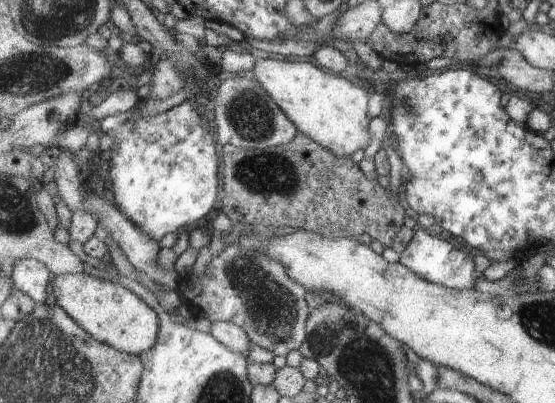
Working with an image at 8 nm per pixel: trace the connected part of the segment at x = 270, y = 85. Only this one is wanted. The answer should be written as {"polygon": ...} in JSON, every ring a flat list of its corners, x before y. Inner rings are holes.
{"polygon":[[259,58,248,74,261,82,281,111,295,123,299,133,311,137,331,153,351,157,355,151,364,151,369,145,369,123,373,118,367,114,370,95,366,85,359,87,351,79,324,70,313,61]]}

